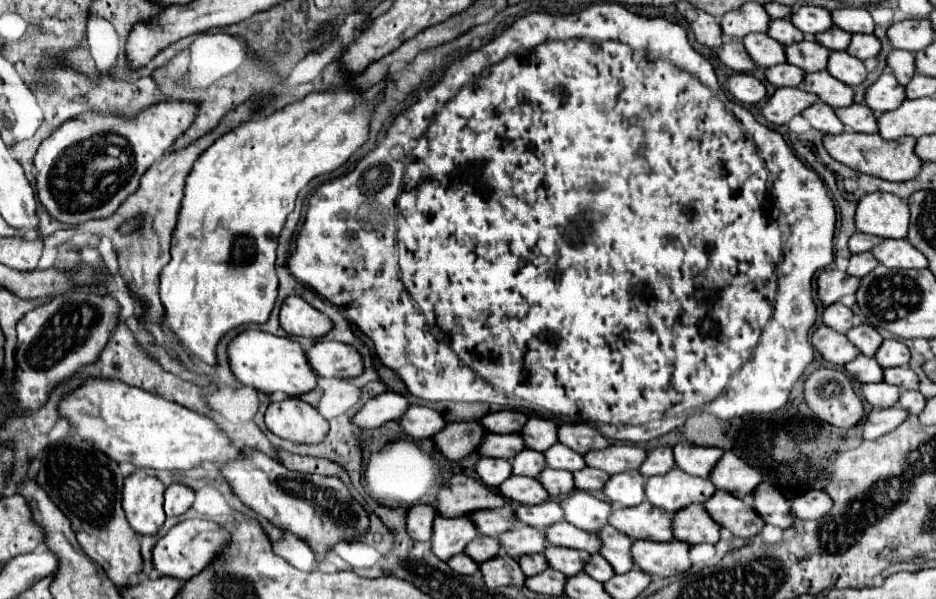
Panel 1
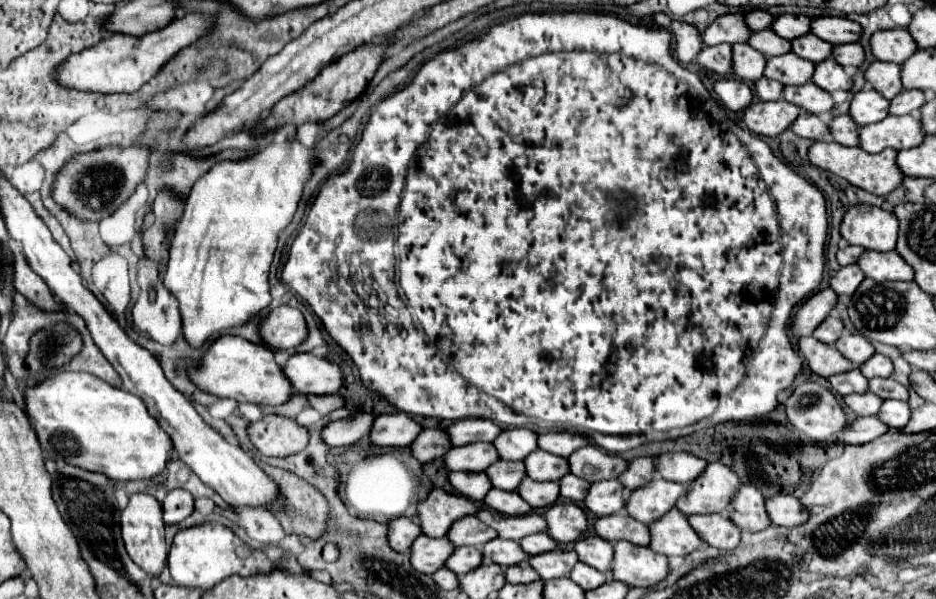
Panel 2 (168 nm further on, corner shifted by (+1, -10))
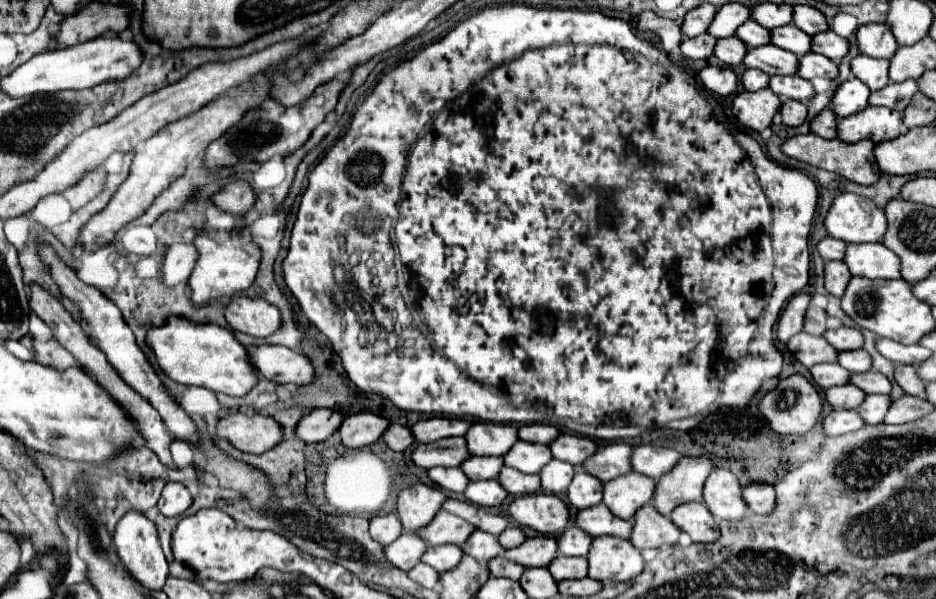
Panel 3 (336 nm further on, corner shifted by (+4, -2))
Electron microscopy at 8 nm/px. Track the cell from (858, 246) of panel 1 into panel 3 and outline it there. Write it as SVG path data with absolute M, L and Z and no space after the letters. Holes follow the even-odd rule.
M825 237L819 245L817 245L823 261L833 261L833 259L843 259L845 255L845 249L847 249L847 243L839 241L839 239L833 239L833 237Z

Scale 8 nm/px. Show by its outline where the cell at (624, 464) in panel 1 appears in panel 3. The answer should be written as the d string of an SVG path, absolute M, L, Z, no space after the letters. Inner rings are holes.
M567 431L561 433L549 447L551 447L551 453L555 459L567 461L577 469L581 469L581 465L591 455L595 455L595 451L599 449L599 445L593 439L589 439L585 435L577 435L577 433L567 433Z

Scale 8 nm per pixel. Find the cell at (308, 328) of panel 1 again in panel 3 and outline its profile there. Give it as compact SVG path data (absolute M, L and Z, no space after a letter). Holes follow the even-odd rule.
M235 297L225 309L225 317L233 331L253 337L269 337L281 327L281 311L265 299Z

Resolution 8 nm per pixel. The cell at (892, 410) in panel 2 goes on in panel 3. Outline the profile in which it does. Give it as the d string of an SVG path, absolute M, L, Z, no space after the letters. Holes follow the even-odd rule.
M867 395L859 407L859 415L869 425L883 423L883 415L887 415L887 407L891 407L889 395Z

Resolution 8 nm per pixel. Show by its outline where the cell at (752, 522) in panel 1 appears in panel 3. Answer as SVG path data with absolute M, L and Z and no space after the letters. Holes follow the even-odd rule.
M685 503L679 505L669 515L685 533L691 535L693 541L699 543L713 543L719 539L719 525L715 523L713 515L707 511L703 503Z

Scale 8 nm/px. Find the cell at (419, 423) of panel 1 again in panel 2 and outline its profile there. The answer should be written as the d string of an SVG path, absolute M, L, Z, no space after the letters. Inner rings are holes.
M394 413L378 415L368 437L376 447L406 447L420 431L422 427L412 417L408 417L406 413Z

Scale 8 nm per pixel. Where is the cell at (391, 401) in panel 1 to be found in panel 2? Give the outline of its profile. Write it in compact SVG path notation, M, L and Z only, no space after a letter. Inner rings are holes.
M352 413L346 419L330 421L322 429L322 441L330 447L352 445L370 431L372 421L374 421L374 415L370 415L370 413Z

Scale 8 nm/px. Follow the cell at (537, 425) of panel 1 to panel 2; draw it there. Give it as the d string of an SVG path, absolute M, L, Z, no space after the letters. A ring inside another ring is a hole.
M506 429L494 439L494 447L500 459L506 461L520 461L516 457L526 457L530 451L538 449L536 445L538 435L530 429Z

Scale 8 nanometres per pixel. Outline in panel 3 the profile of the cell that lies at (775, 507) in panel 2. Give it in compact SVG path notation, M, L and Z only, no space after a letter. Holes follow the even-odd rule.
M751 483L743 489L743 499L753 513L769 515L775 511L775 489L769 483Z

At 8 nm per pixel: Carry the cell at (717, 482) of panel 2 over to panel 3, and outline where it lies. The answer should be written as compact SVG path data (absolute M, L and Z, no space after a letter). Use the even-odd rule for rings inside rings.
M681 457L679 463L657 481L653 505L659 509L659 513L669 515L683 503L701 501L703 483L713 469L715 465L707 457Z

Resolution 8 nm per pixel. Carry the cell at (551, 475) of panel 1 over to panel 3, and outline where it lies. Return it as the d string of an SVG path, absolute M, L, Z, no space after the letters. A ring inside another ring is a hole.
M503 467L501 469L499 483L503 483L503 487L511 495L515 495L515 497L541 491L541 487L539 487L539 475L525 475L525 473L519 473L513 467Z

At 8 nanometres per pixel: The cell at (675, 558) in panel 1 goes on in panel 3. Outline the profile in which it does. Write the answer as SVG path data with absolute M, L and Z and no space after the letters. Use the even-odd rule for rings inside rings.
M603 535L599 539L593 539L591 551L589 551L589 577L597 581L631 581L645 569L643 555L637 547L631 547L629 539L619 539L613 535Z

